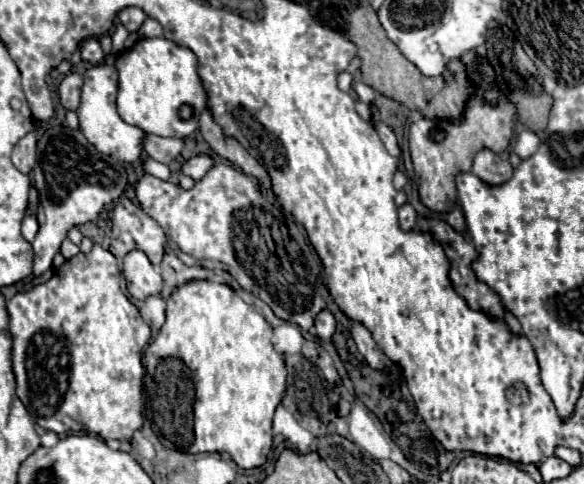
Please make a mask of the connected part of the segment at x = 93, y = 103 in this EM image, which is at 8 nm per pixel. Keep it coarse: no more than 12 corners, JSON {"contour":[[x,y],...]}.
{"contour":[[115,66],[85,72],[79,130],[123,162],[143,154],[145,132],[117,114]]}

